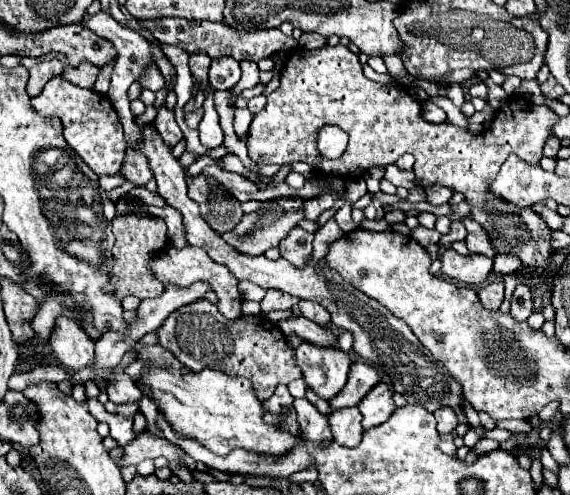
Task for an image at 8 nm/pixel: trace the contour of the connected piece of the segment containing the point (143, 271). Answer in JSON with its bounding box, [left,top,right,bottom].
[110,214,166,300]

